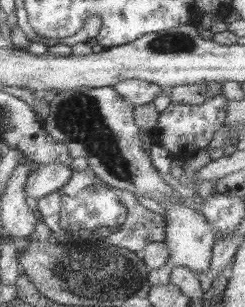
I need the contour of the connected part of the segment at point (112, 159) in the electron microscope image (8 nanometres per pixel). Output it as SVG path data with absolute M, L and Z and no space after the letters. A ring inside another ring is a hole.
M82 87L58 93L50 103L49 115L42 121L44 130L59 143L64 143L72 158L87 160L96 175L109 186L131 191L153 199L165 207L167 238L171 251L170 263L210 276L212 253L217 238L208 219L196 208L184 206L184 198L172 189L154 167L150 155L142 147L142 131L136 124L135 106L127 102L115 87Z

